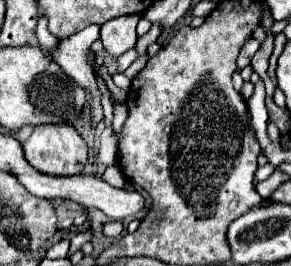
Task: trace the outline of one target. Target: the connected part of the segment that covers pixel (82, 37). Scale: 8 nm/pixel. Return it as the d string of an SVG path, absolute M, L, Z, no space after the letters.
M93 24L69 38L59 40L57 48L51 52L51 58L63 68L63 72L73 78L81 88L91 92L91 114L93 122L99 122L103 118L103 110L99 106L99 90L95 82L93 68L87 62L87 56L91 52L91 44L99 38L99 26Z

